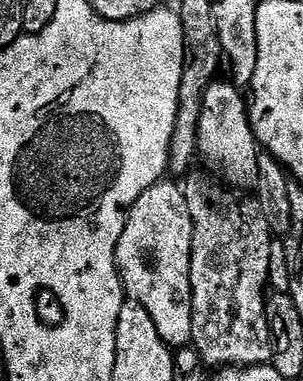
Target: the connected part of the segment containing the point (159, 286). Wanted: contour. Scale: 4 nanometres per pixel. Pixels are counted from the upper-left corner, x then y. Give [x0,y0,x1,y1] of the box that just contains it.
[117,180,193,348]

